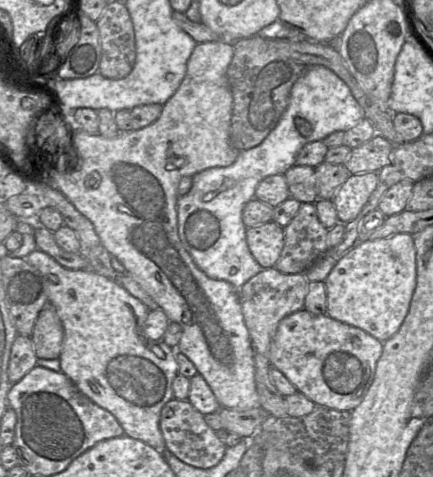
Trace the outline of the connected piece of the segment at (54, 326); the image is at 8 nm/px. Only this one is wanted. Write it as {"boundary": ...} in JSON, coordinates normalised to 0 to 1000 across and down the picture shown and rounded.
{"boundary":[[[106,639],[81,675],[72,713],[85,751],[134,753],[145,723],[143,675],[118,639]]]}

